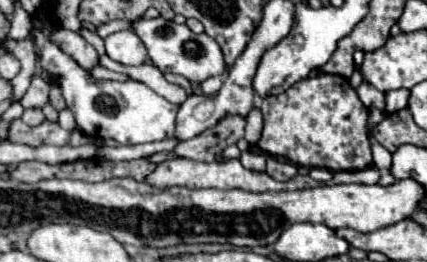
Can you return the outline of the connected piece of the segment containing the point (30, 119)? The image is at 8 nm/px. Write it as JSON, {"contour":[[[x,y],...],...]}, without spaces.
{"contour":[[[37,108],[37,110],[25,110],[25,114],[21,116],[21,120],[29,126],[39,126],[41,122],[45,122],[45,114]]]}

